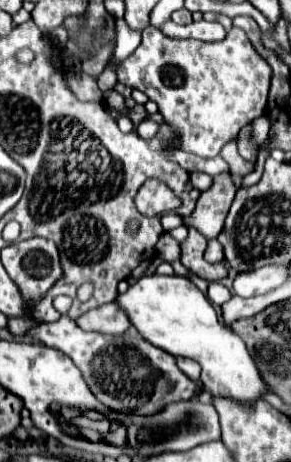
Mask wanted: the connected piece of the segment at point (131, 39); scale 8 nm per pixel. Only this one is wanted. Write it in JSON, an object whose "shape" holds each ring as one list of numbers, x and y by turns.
{"shape":[[124,20,116,22,116,32,118,32,118,44,116,44,114,58,112,58,114,64,122,62,126,56,134,52,134,48,140,44,140,34,142,34,138,30,132,30]]}

